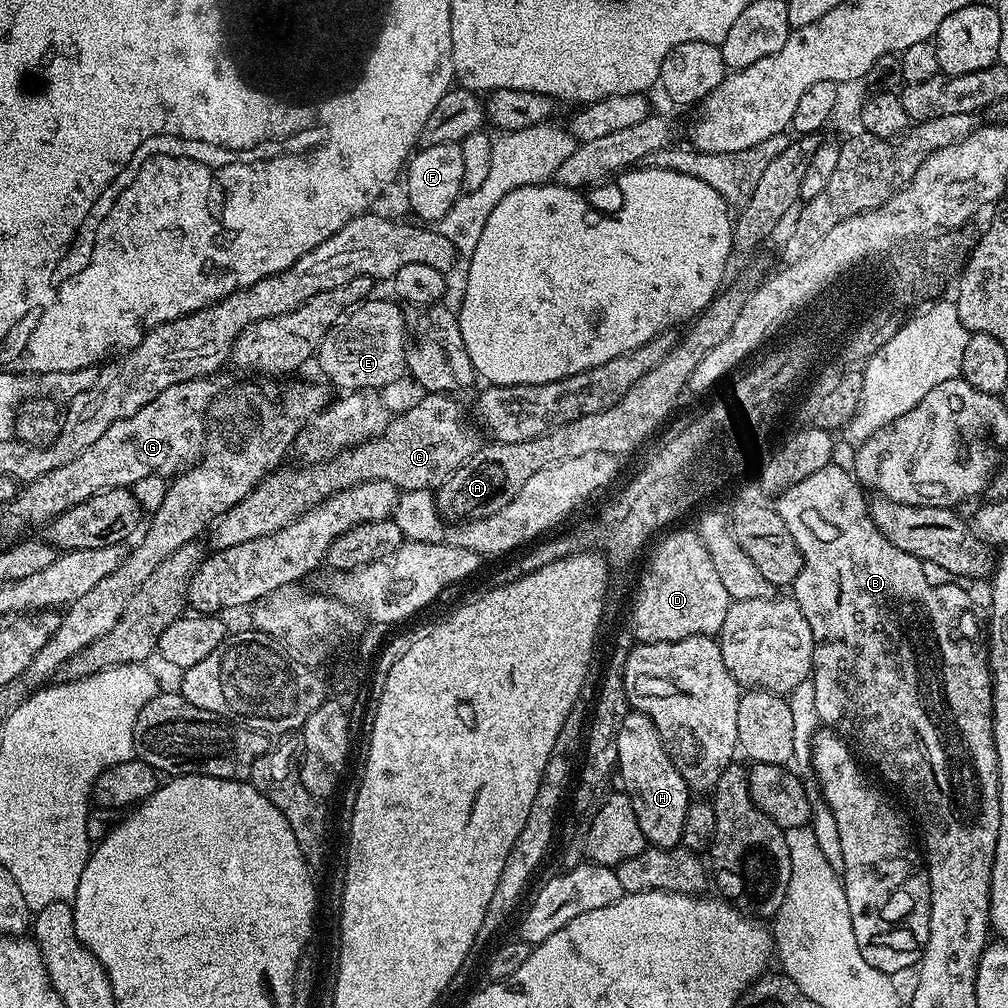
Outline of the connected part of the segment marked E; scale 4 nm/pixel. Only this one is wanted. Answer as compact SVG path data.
M369 298L363 304L357 304L341 323L328 331L326 338L322 338L318 361L324 371L323 379L329 385L344 388L340 390L372 390L368 388L384 388L405 375L406 316L404 320L399 303L376 299Z

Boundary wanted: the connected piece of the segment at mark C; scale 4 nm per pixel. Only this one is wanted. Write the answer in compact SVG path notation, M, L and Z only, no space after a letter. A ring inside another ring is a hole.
M430 392L421 397L413 408L406 409L401 416L393 415L379 436L355 444L323 462L309 463L309 468L285 467L272 472L256 485L249 496L242 498L242 502L215 521L211 529L211 547L216 550L229 548L274 534L274 530L284 528L290 521L299 518L305 508L312 508L327 496L359 484L361 480L394 482L397 490L439 488L446 477L454 474L458 466L465 464L476 453L482 440L476 437L477 429L464 421L464 412L456 401L459 399L442 392Z

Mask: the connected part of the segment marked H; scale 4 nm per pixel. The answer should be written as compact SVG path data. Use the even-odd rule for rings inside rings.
M629 710L617 736L616 767L619 778L624 779L622 790L630 798L630 806L634 806L645 841L657 848L674 848L682 838L690 789L660 736L661 729L645 712Z

